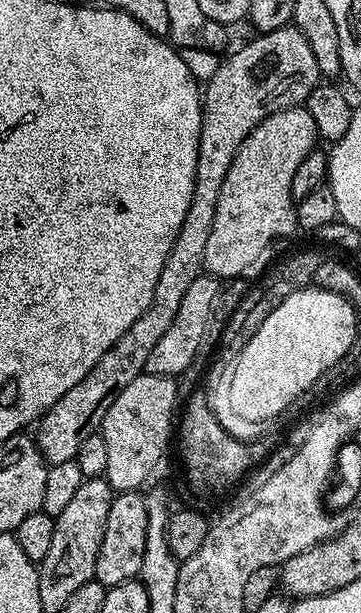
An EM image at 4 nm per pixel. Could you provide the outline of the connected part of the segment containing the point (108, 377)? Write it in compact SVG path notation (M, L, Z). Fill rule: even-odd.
M287 25L253 37L255 39L244 44L239 51L231 50L221 60L215 75L204 83L200 149L196 157L192 205L188 205L188 217L184 217L184 225L180 225L176 245L172 245L168 261L164 261L164 269L160 269L160 281L156 281L152 305L148 305L148 309L132 321L132 329L128 329L128 333L124 333L124 337L120 337L120 341L116 341L116 345L100 357L84 381L76 381L76 385L72 385L72 389L68 389L68 393L64 393L64 397L60 397L60 401L56 401L56 405L52 405L52 409L48 409L36 424L36 442L47 464L77 459L80 445L84 445L84 437L95 434L101 428L104 413L108 413L112 401L120 397L120 389L125 389L136 376L145 372L148 353L156 349L156 341L160 341L168 325L172 325L180 309L180 301L192 281L203 274L204 248L208 245L208 233L212 233L216 201L220 201L224 177L228 177L228 169L244 137L248 137L248 133L252 133L264 117L285 107L305 104L312 89L319 86L316 56L312 54L308 41L304 41L304 33L300 33L300 29Z

